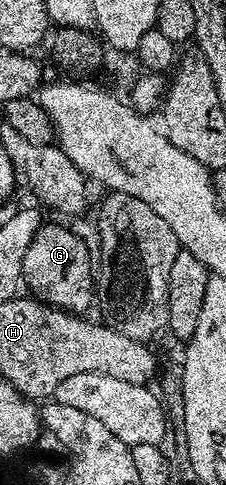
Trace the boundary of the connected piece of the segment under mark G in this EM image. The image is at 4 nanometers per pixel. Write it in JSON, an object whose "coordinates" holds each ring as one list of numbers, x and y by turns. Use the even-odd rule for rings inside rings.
{"coordinates":[[41,224,26,250,22,281,39,300,66,313,87,314,94,305,94,253,72,229,64,225]]}

